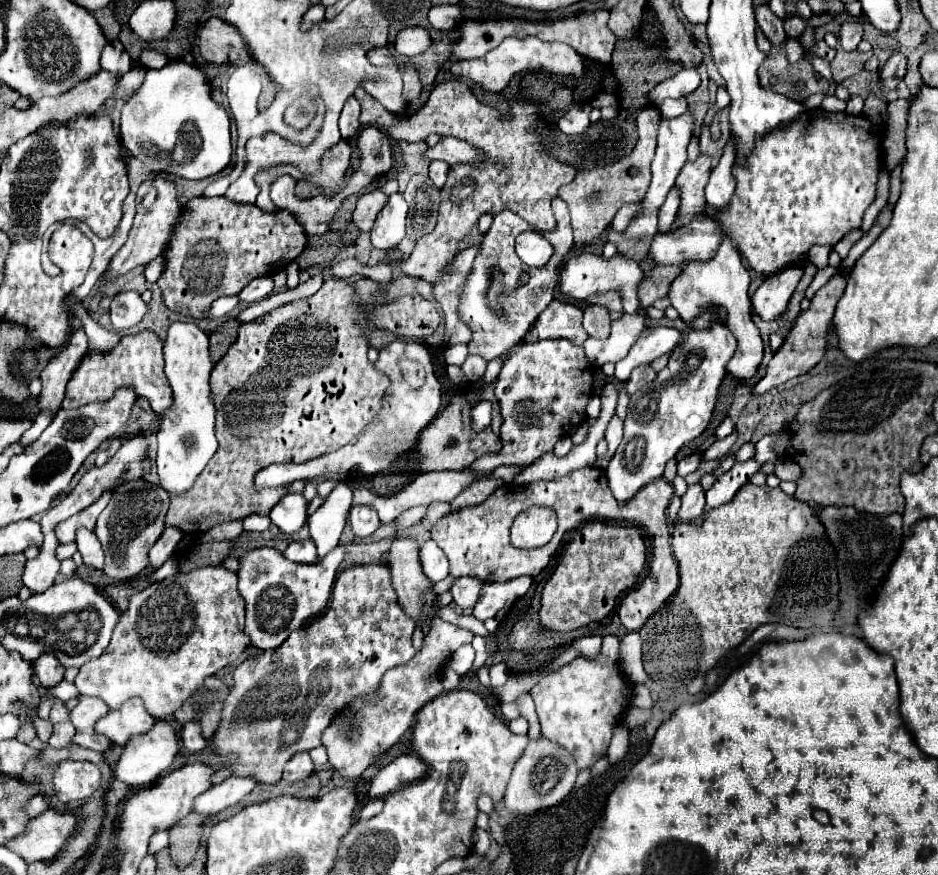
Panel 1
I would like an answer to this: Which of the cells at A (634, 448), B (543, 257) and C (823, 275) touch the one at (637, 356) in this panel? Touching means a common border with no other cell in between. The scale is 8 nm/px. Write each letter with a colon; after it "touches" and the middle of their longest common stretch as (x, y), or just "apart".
A: touches (677, 345)
B: apart
C: apart

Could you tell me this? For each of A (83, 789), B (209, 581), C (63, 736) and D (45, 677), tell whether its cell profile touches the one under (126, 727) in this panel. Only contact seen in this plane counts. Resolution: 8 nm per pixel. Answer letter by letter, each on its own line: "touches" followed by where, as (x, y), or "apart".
A: apart
B: touches (143, 704)
C: apart
D: apart

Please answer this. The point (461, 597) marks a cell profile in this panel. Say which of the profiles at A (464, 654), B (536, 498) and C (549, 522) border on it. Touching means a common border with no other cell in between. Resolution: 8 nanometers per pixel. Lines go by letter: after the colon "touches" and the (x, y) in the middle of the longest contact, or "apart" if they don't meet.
A: apart
B: touches (472, 576)
C: apart

